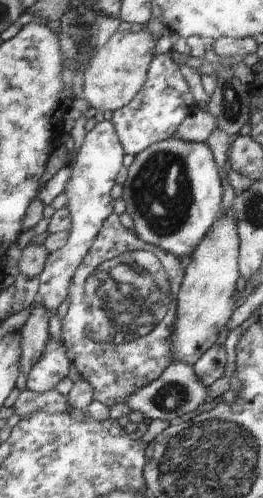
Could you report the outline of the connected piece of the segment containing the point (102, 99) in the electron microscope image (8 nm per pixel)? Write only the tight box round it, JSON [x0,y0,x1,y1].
[81,28,157,112]

